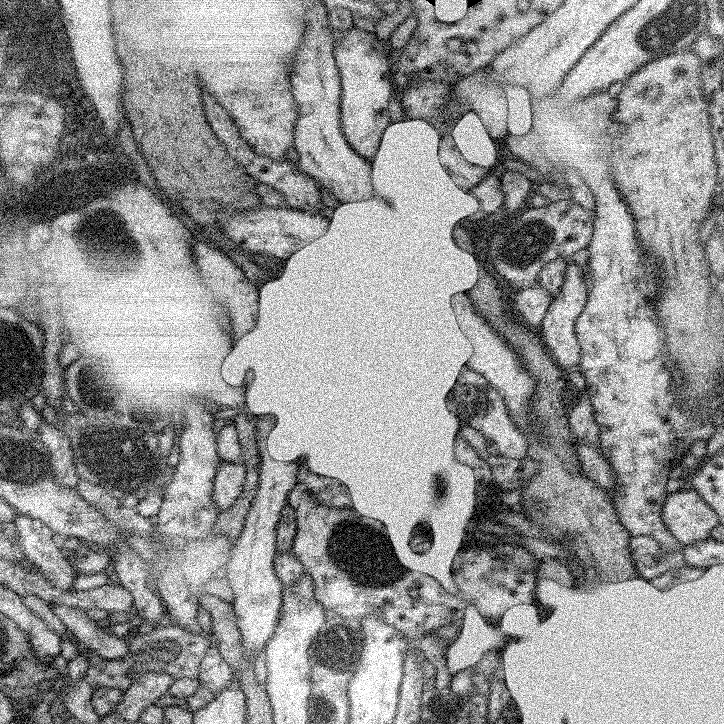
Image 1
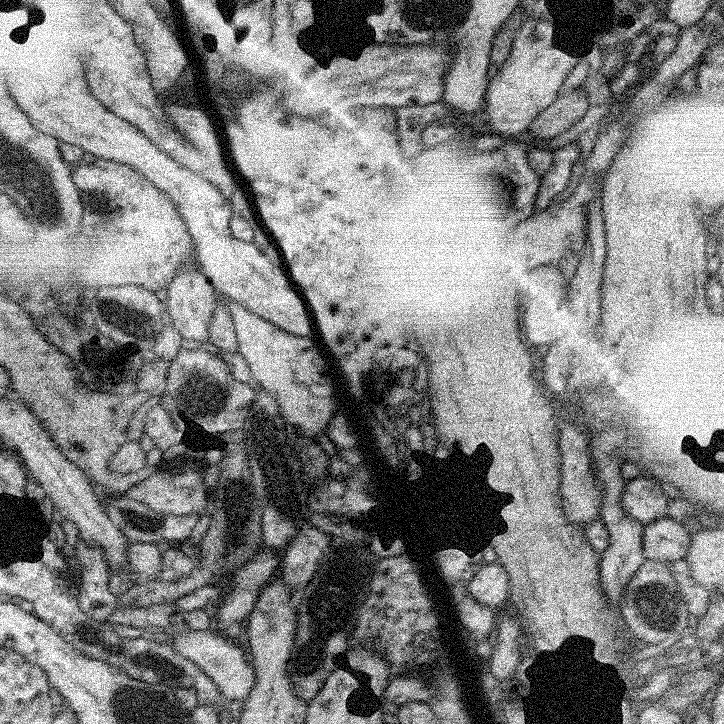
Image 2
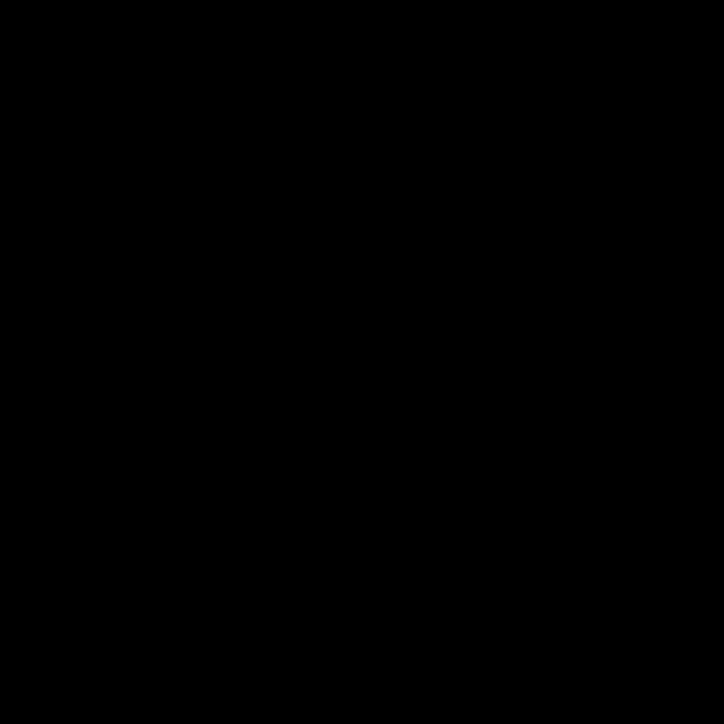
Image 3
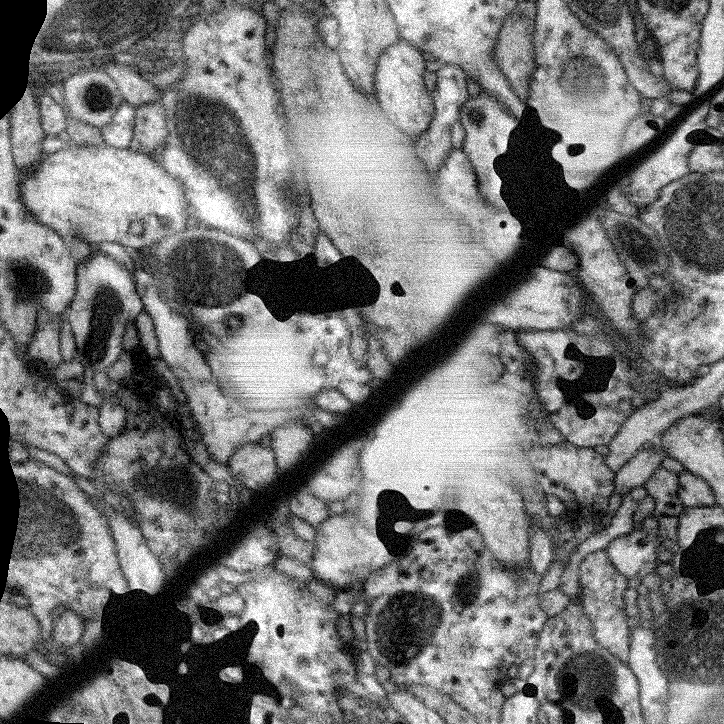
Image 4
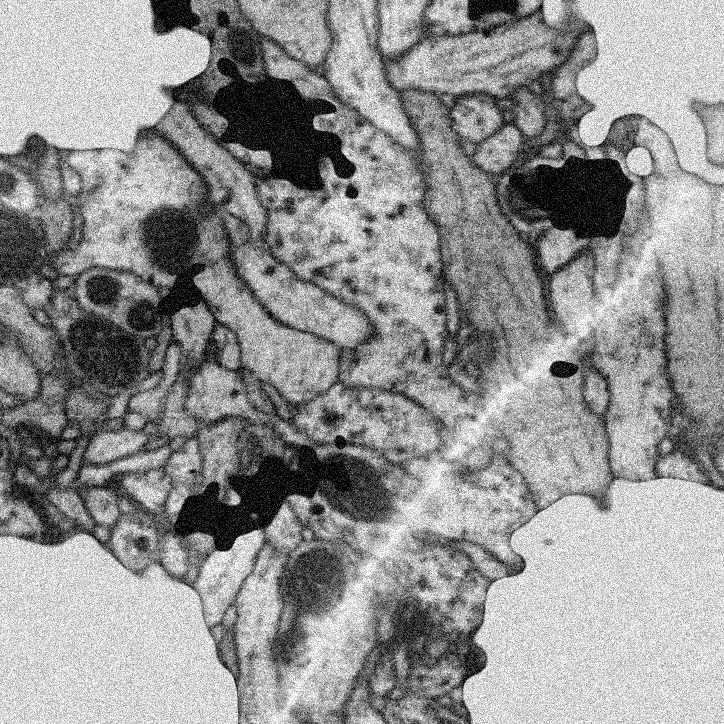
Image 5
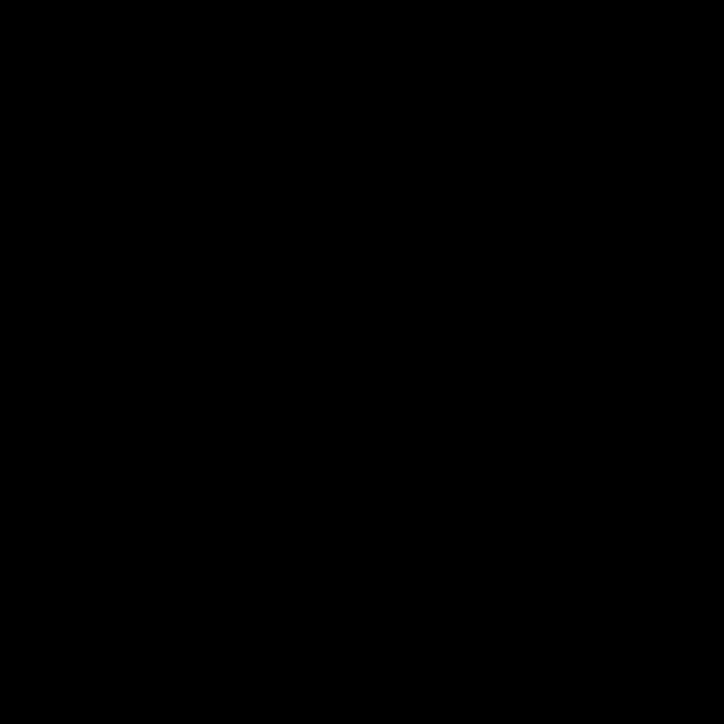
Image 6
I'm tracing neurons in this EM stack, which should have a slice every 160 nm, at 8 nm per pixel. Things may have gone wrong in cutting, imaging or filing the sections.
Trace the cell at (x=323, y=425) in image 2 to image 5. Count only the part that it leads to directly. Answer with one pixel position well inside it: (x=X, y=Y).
(x=146, y=212)

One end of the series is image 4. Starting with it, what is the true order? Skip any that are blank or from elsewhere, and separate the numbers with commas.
4, 1, 5, 2

